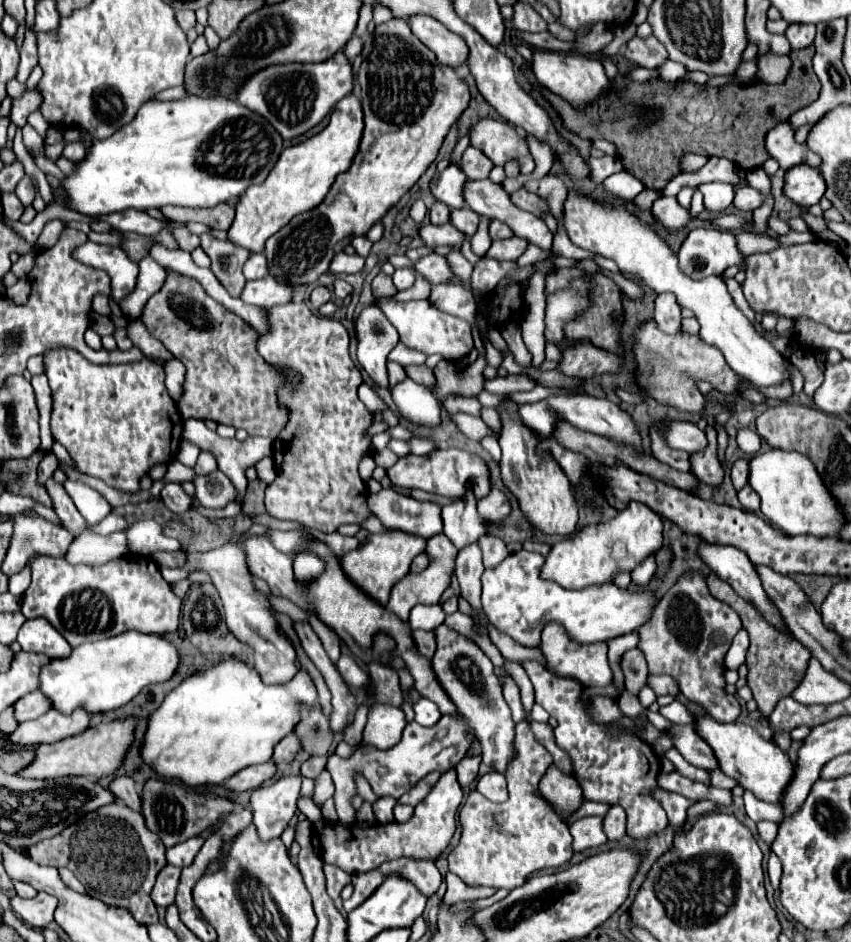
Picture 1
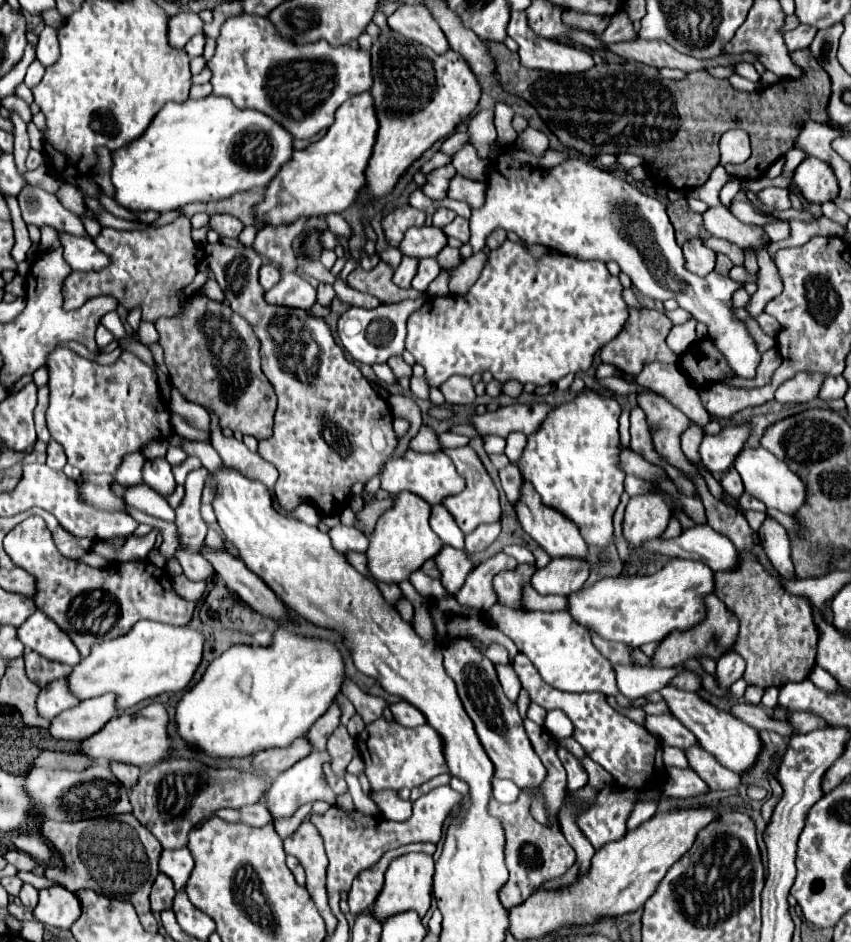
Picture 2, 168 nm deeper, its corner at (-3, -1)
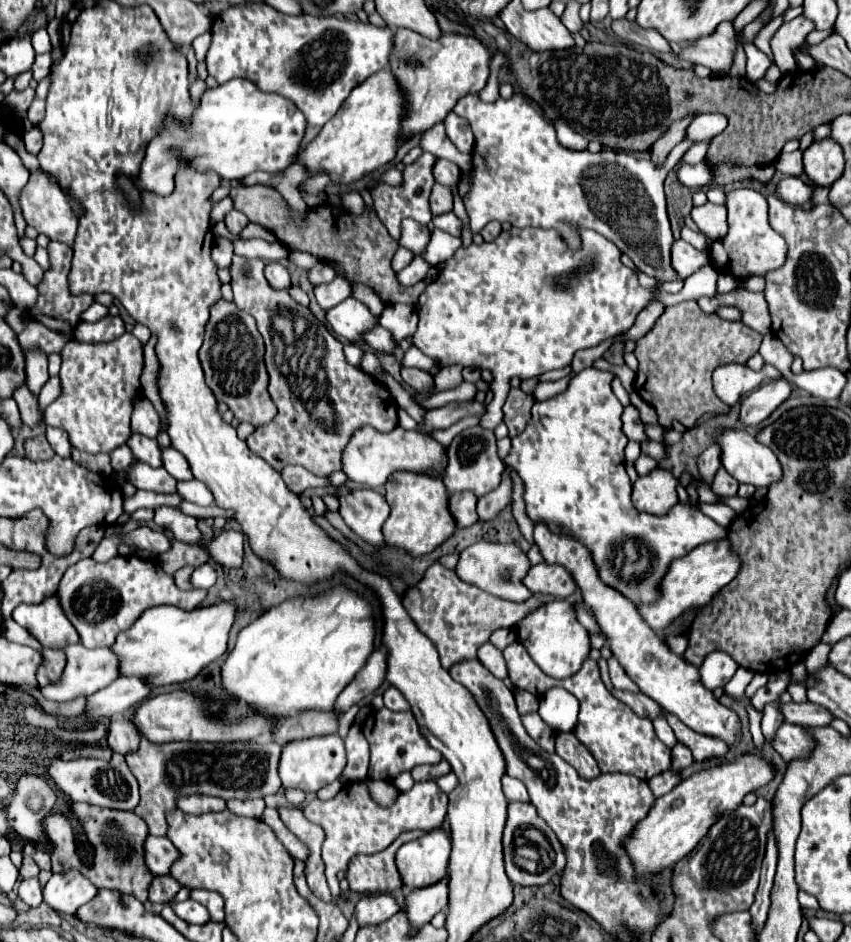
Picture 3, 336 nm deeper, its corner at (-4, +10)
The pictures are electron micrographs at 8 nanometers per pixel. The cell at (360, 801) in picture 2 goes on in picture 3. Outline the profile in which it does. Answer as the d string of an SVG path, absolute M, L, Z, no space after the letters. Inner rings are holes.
M337 733L325 737L301 739L283 747L279 761L279 777L285 789L301 789L305 793L317 793L321 787L333 783L339 777L339 773L345 769L345 763L347 757L345 757L343 739Z

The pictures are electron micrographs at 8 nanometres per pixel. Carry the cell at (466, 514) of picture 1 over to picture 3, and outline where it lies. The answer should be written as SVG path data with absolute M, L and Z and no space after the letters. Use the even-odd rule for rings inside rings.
M473 427L461 431L453 443L447 447L449 455L449 465L447 465L447 475L443 477L443 483L449 493L453 491L471 491L475 497L483 497L501 483L501 473L503 473L503 463L497 457L497 445L495 445L495 435L493 431Z

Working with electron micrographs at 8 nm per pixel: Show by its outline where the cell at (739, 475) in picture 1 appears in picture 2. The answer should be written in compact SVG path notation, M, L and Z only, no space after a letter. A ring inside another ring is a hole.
M730 468L730 470L722 476L720 486L722 486L722 490L724 490L726 494L730 494L732 498L740 498L742 492L744 492L742 480L740 480L740 476L738 476L738 472L736 472L734 468Z

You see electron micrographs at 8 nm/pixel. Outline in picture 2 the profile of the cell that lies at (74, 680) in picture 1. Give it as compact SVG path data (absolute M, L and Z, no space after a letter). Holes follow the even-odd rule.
M150 620L136 622L128 634L94 644L90 656L74 666L68 676L70 688L80 700L112 692L118 696L118 710L164 692L182 692L188 688L202 662L204 642L204 634L190 626L170 626Z

